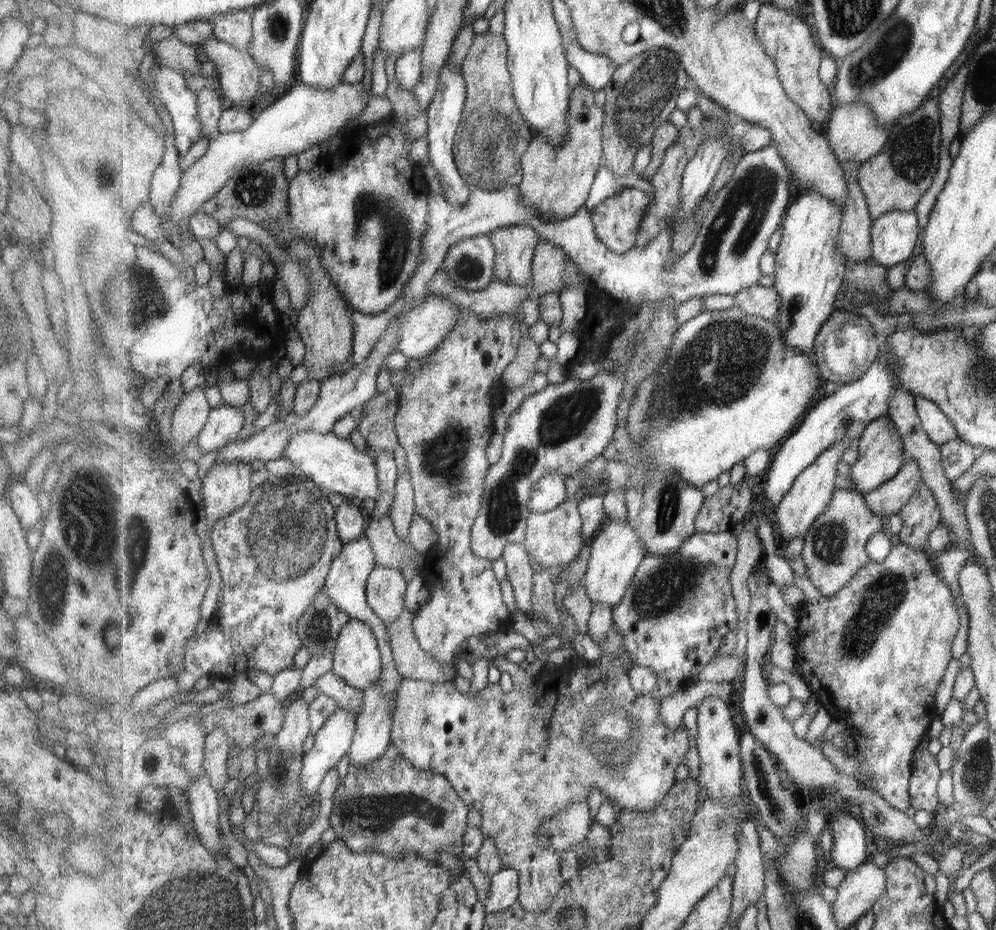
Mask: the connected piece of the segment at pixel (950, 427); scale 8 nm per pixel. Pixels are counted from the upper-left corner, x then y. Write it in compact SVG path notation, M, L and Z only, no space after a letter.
M924 397L918 399L916 408L923 428L935 444L941 446L951 440L960 439L953 420L933 400Z

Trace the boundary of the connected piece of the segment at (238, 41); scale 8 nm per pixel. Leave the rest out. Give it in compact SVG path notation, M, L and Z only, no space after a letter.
M252 10L215 15L210 21L213 24L215 36L238 49L251 52L254 31Z

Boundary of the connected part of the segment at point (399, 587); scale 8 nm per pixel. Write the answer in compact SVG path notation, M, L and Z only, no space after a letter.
M376 565L370 574L367 600L375 613L390 626L405 609L407 578L395 568Z

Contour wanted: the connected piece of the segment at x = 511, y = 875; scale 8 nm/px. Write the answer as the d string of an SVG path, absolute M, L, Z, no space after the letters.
M505 869L491 877L491 887L487 900L484 901L486 914L501 912L518 903L520 896L519 872Z

